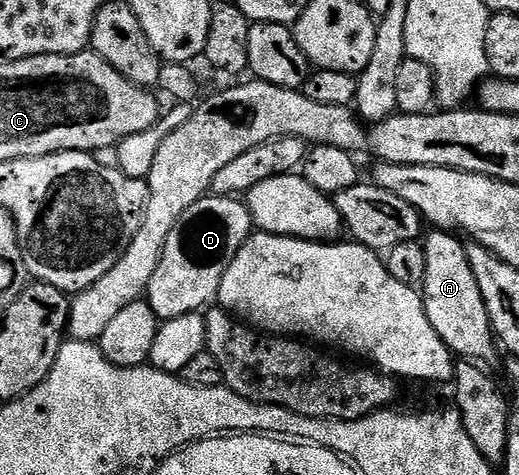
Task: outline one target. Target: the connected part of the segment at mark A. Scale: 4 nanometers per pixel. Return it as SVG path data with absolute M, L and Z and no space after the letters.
M435 229L430 233L432 235L428 234L423 243L425 281L421 288L429 325L437 329L437 337L441 337L443 344L456 356L471 361L487 361L483 359L493 358L495 347L497 351L497 340L485 309L485 297L481 297L481 285L477 285L477 277L473 277L473 269L469 265L467 248L455 240L458 238L452 232Z

